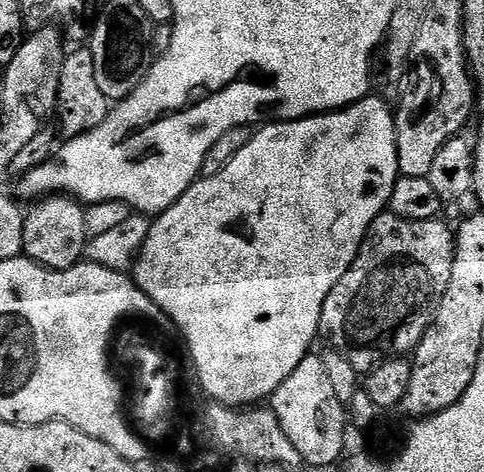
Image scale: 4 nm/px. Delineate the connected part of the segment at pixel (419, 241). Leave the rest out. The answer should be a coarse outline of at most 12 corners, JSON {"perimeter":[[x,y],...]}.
{"perimeter":[[374,220],[321,332],[360,375],[410,355],[448,291],[455,230]]}

